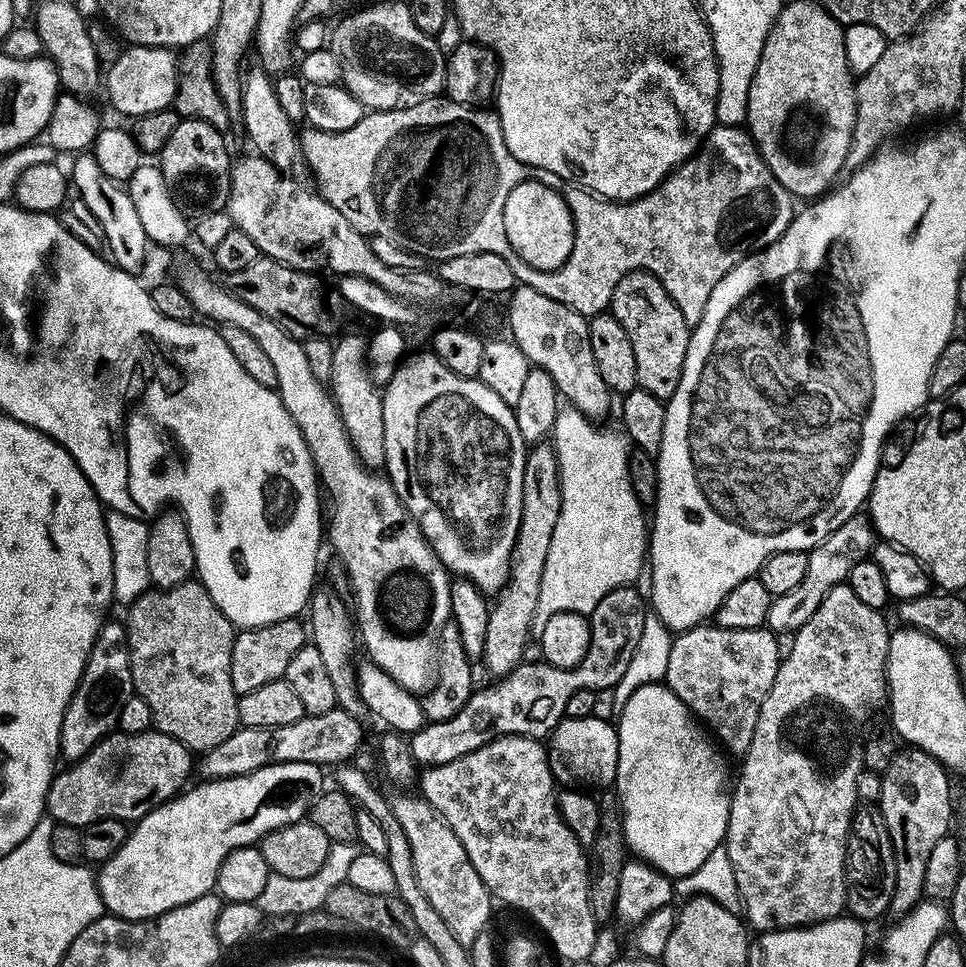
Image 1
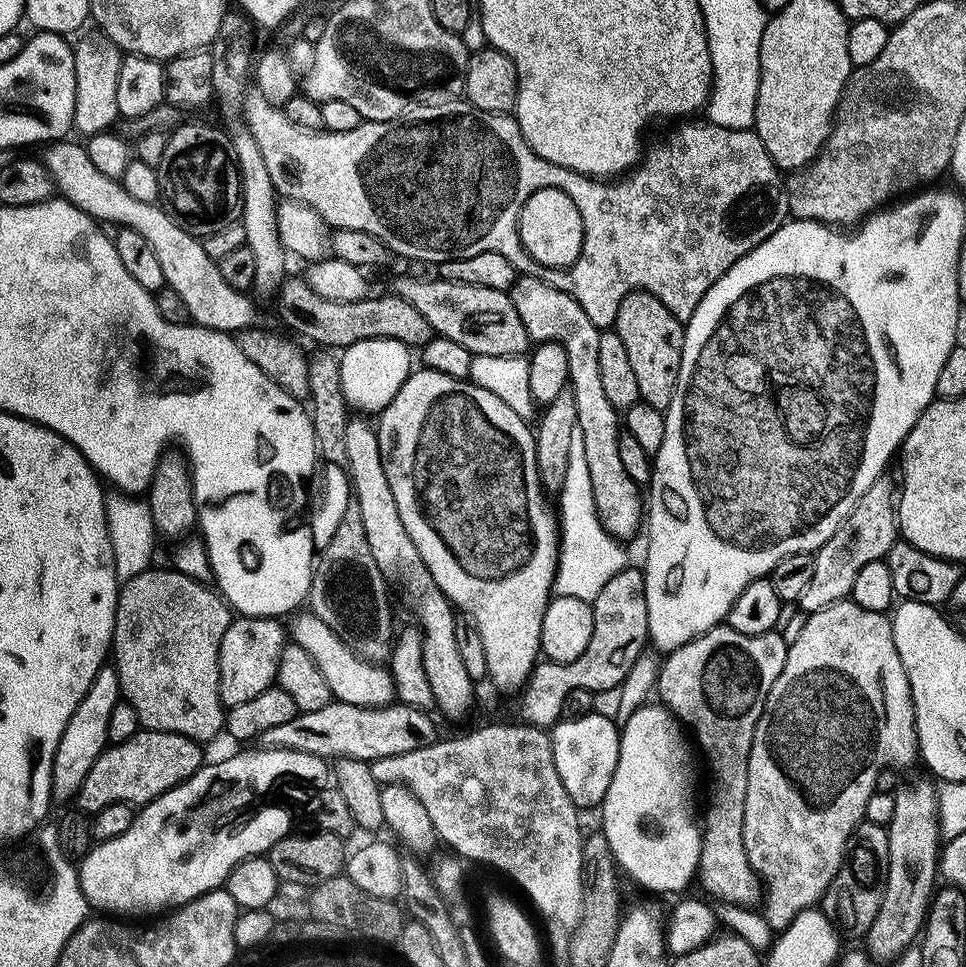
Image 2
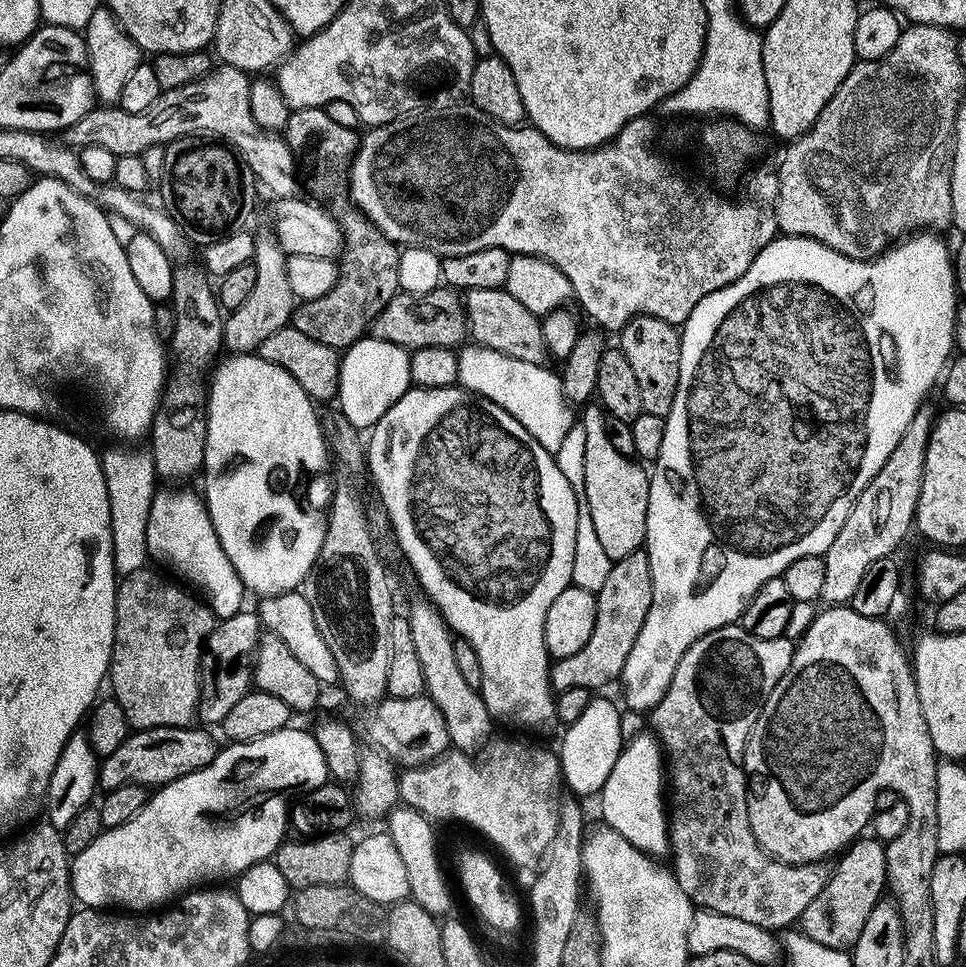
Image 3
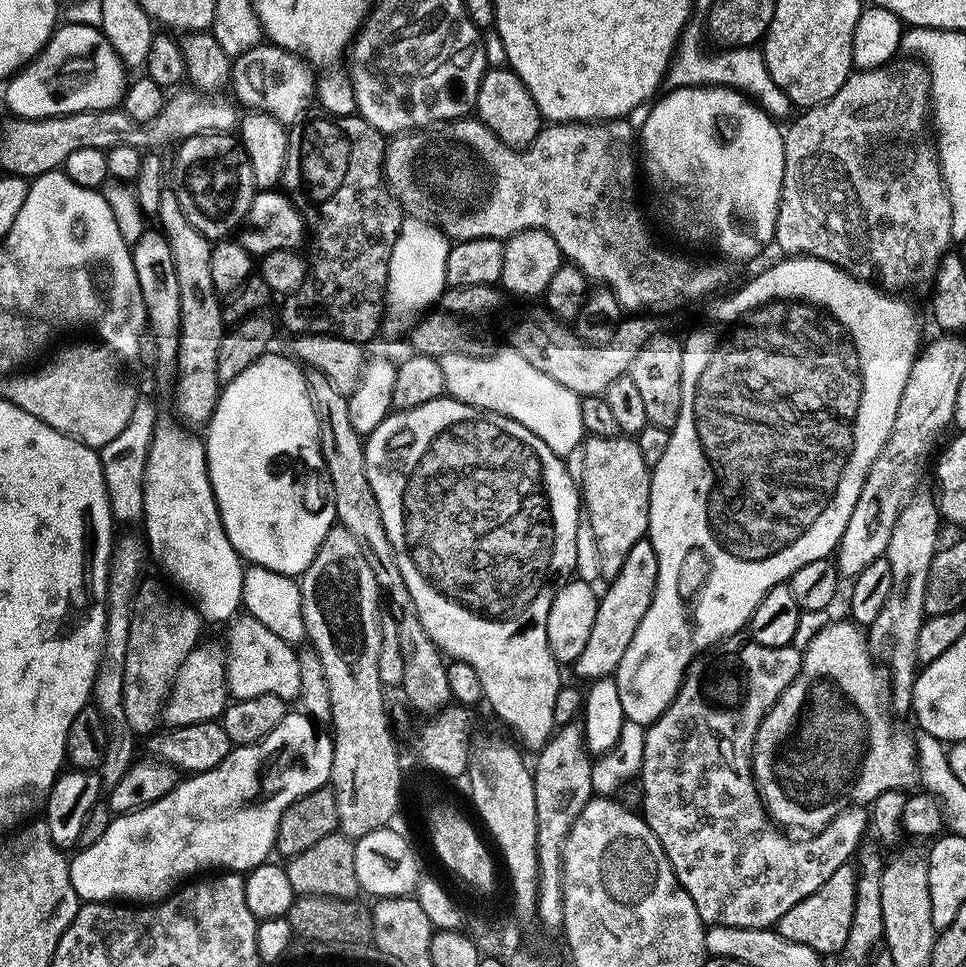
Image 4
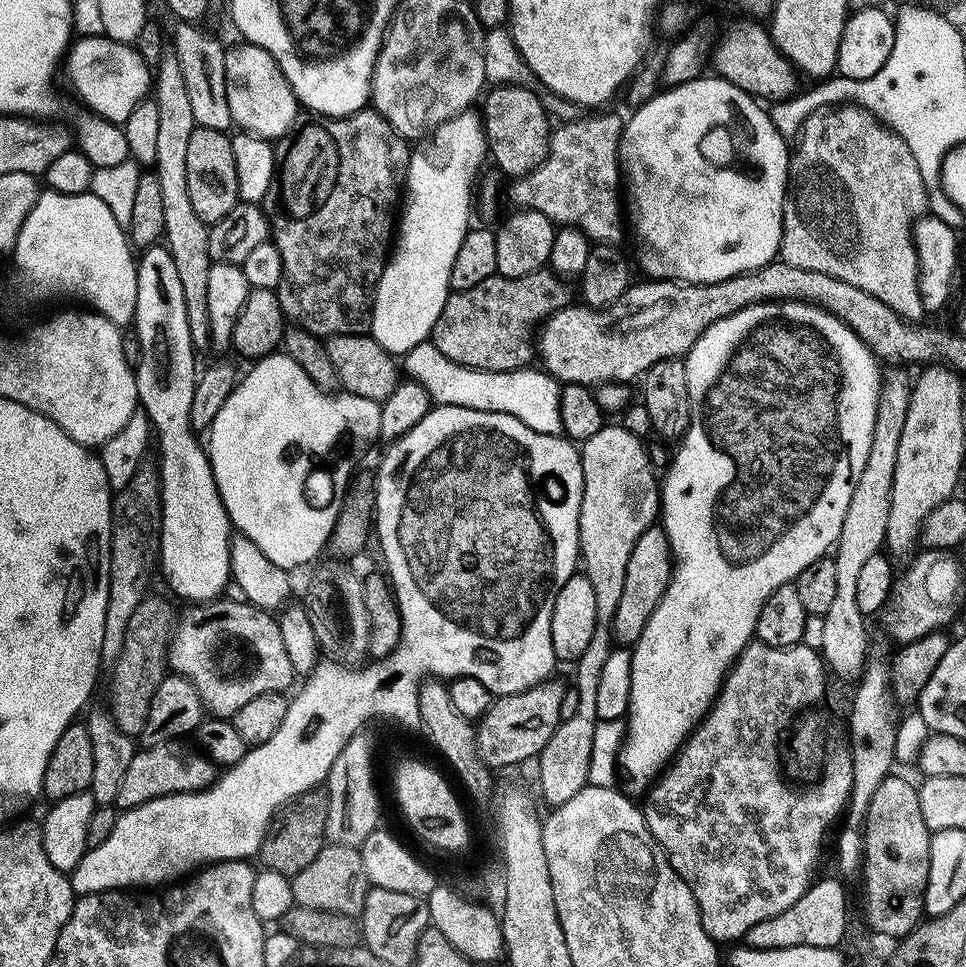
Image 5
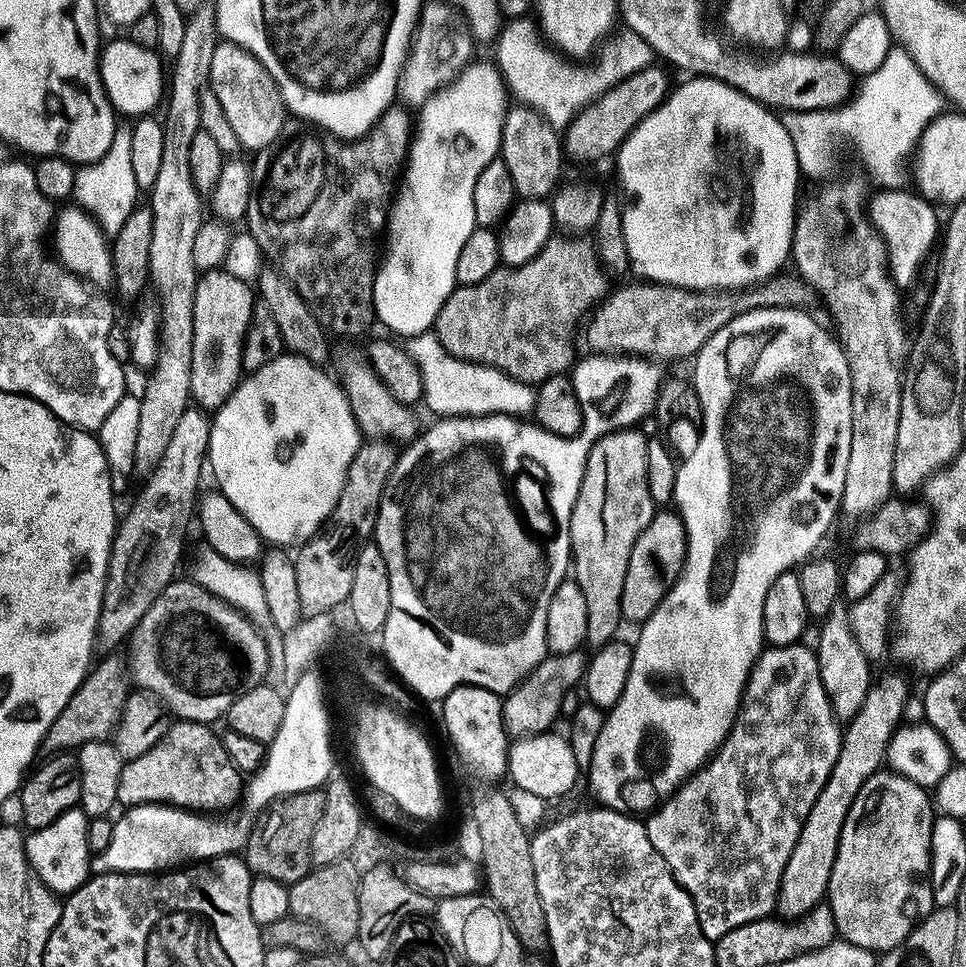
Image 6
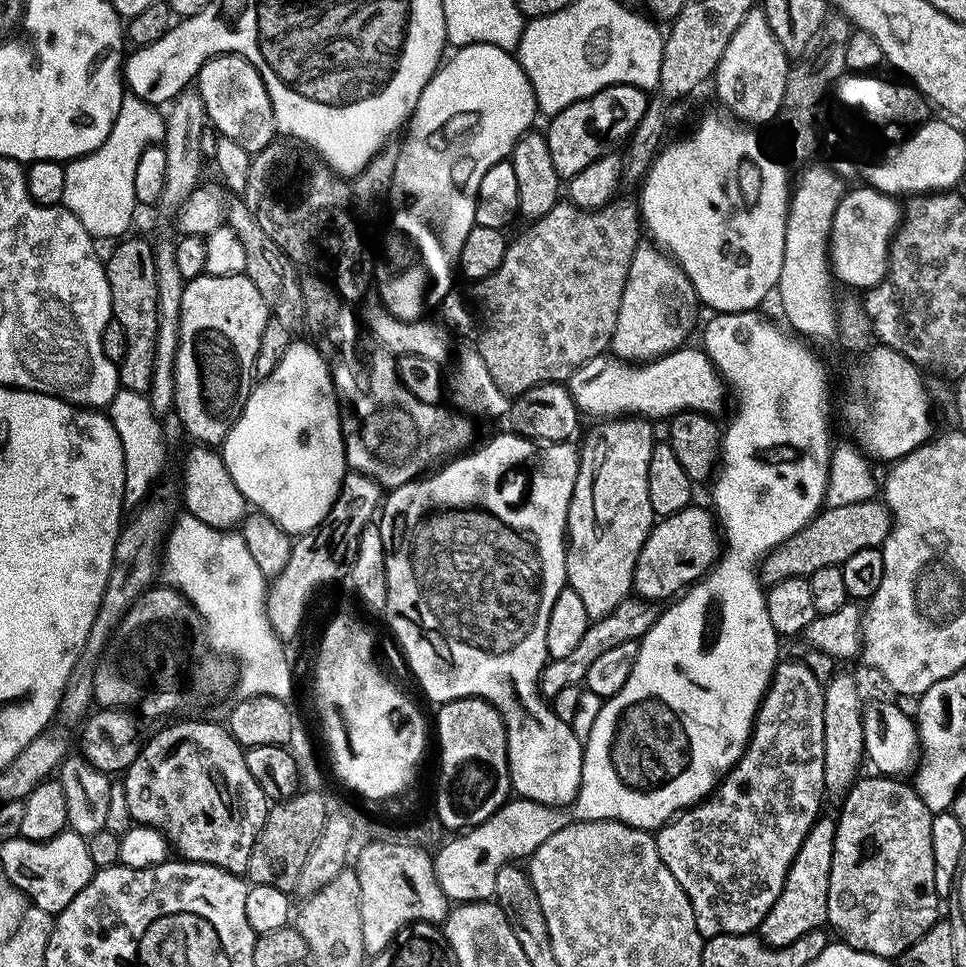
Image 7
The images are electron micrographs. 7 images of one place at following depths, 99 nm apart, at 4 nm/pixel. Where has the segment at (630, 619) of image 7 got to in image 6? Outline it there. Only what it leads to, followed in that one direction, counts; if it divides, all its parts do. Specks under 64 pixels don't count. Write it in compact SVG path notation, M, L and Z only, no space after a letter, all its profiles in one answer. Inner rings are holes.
M584 650L558 654L553 652L545 655L533 672L528 673L511 692L503 697L504 729L509 737L523 738L538 736L549 731L548 728L555 720L561 719L560 707L562 698L573 691L583 681L588 669L589 653Z

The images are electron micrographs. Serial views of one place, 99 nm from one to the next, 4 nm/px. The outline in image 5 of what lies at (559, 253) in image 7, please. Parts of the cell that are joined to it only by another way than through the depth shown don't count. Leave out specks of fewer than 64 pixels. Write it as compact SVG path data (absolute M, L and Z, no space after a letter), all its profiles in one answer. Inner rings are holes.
M541 270L522 278L506 278L497 274L486 278L486 282L478 282L478 286L470 286L470 290L449 291L446 306L442 306L442 314L438 314L438 322L434 322L432 327L430 343L439 352L446 354L450 362L474 370L513 372L519 368L527 368L533 363L532 356L534 360L534 329L543 325L560 308L566 308L573 303L574 296L568 289L568 284L565 277L557 276L551 270Z

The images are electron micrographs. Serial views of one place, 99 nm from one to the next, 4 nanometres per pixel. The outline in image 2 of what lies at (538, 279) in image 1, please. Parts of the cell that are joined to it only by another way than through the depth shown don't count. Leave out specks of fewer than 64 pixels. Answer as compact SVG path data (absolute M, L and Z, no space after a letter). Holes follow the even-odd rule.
M255 90L245 92L242 103L244 103L243 127L248 128L250 134L254 134L254 142L258 142L258 150L262 152L262 159L266 162L266 171L270 174L270 182L274 182L277 193L285 201L297 200L312 207L333 229L349 228L350 230L365 231L366 234L380 239L397 257L405 256L408 260L421 260L422 263L432 264L432 266L438 266L442 262L454 258L474 258L474 254L494 250L498 254L502 254L502 258L506 258L510 262L510 266L516 268L519 275L545 280L558 290L570 294L574 298L574 302L578 302L578 306L582 306L582 310L586 310L586 318L590 318L590 322L594 322L594 326L601 330L611 329L615 325L618 306L622 306L622 298L626 298L626 294L638 291L654 294L654 298L658 298L662 302L662 306L666 306L666 310L670 310L670 314L674 314L674 318L687 322L694 314L694 310L698 310L698 302L702 302L706 290L710 290L710 286L714 286L718 282L718 278L722 278L722 274L726 274L726 270L730 270L730 266L734 266L734 262L738 262L746 254L750 254L762 242L766 242L766 238L770 238L770 234L778 231L790 216L785 177L782 175L781 169L777 168L776 163L770 158L766 146L762 146L762 138L758 138L755 130L747 128L730 130L726 126L707 122L701 122L701 124L677 123L680 125L669 136L662 137L649 152L647 149L643 153L642 159L635 168L619 178L603 180L595 176L583 176L566 166L558 166L554 162L546 162L546 158L534 154L534 150L526 142L515 115L478 110L463 98L444 102L442 105L419 105L390 121L364 120L358 126L354 126L354 130L342 130L341 132L313 130L290 122L290 118L285 114L283 108L275 108L273 104L266 102L266 98L262 98L260 92ZM543 187L556 187L558 190L564 191L574 205L578 206L578 211L582 216L584 223L583 253L579 261L568 268L555 268L539 264L527 252L522 238L519 237L519 215L522 214L523 204L535 191L542 190Z

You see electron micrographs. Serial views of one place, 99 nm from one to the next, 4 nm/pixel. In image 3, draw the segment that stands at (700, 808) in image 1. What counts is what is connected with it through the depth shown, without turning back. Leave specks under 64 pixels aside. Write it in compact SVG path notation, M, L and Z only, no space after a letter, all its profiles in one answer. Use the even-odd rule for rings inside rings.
M639 734L625 743L618 762L614 762L614 770L610 770L610 778L606 778L604 789L598 794L599 800L603 823L622 834L626 842L653 858L660 858L663 852L665 855L669 851L666 760L655 735Z

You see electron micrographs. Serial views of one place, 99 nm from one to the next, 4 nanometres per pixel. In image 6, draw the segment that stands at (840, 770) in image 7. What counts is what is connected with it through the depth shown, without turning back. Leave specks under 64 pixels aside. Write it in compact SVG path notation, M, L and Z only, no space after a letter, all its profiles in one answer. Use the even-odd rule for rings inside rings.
M838 606L829 616L823 617L820 628L820 641L814 644L816 661L822 674L822 686L826 686L826 694L832 703L836 719L847 722L858 714L862 702L866 702L868 689L874 683L873 665L862 654L862 646L852 633L852 625L848 621L848 608Z

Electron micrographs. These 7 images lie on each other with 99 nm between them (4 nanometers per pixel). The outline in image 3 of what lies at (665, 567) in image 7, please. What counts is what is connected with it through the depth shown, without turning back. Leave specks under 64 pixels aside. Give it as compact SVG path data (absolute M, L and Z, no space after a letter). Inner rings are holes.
M647 551L626 554L626 558L615 561L606 582L596 593L594 634L590 634L586 646L582 646L578 654L556 660L551 665L553 689L557 693L574 686L599 690L611 680L619 681L624 674L626 658L630 658L630 650L634 650L634 642L638 642L638 630L642 630L642 622L646 622L653 598L654 582Z

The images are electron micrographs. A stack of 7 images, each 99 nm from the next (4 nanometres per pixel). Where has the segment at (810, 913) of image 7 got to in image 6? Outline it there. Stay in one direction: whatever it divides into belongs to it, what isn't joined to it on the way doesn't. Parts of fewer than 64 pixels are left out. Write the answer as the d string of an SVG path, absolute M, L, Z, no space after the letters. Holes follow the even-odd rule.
M888 672L885 676L877 675L872 687L868 689L866 702L862 702L858 714L847 721L842 732L840 753L834 762L834 770L830 770L830 778L826 786L822 786L822 794L818 794L802 826L802 834L798 834L794 854L790 854L790 862L786 862L786 870L782 872L780 893L774 909L777 917L796 920L814 910L827 897L830 870L834 870L834 858L838 854L838 838L842 834L846 814L858 790L862 790L866 778L881 771L890 738L904 720L904 707L910 689L907 678L903 676L905 673L900 672Z

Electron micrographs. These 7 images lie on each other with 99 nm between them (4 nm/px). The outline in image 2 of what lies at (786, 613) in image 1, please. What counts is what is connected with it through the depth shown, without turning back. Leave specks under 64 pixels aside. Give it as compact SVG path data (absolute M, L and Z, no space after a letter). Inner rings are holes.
M888 478L875 480L870 486L870 490L866 490L866 494L862 494L862 498L858 498L854 510L840 523L838 530L834 530L832 537L821 548L816 549L814 553L814 578L810 578L810 586L806 586L806 590L802 590L798 601L798 607L804 611L804 614L817 612L826 606L838 603L839 600L849 599L852 595L854 577L861 572L862 566L867 566L869 562L883 560L887 557L890 546L894 546L898 539L897 499L898 488L895 483L891 484Z

